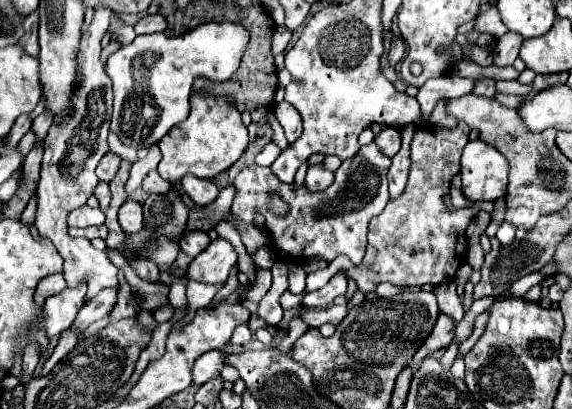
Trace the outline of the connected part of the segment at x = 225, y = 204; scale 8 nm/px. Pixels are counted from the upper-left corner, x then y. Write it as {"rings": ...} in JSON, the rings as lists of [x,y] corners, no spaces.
{"rings":[[[228,185],[228,187],[224,187],[224,189],[220,191],[220,195],[216,197],[216,201],[212,201],[210,205],[200,207],[200,209],[196,209],[196,211],[190,211],[186,231],[192,231],[192,229],[208,231],[208,229],[212,229],[216,223],[224,221],[224,215],[230,211],[232,199],[234,199],[234,187]]]}

